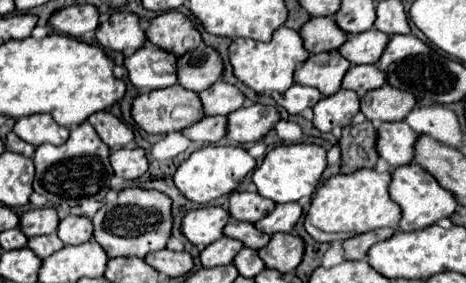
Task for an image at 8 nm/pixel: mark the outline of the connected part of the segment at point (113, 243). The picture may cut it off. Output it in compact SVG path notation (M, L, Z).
M125 188L115 202L105 202L93 218L93 240L101 244L109 258L137 256L145 258L149 252L163 250L171 236L171 200L155 190Z

